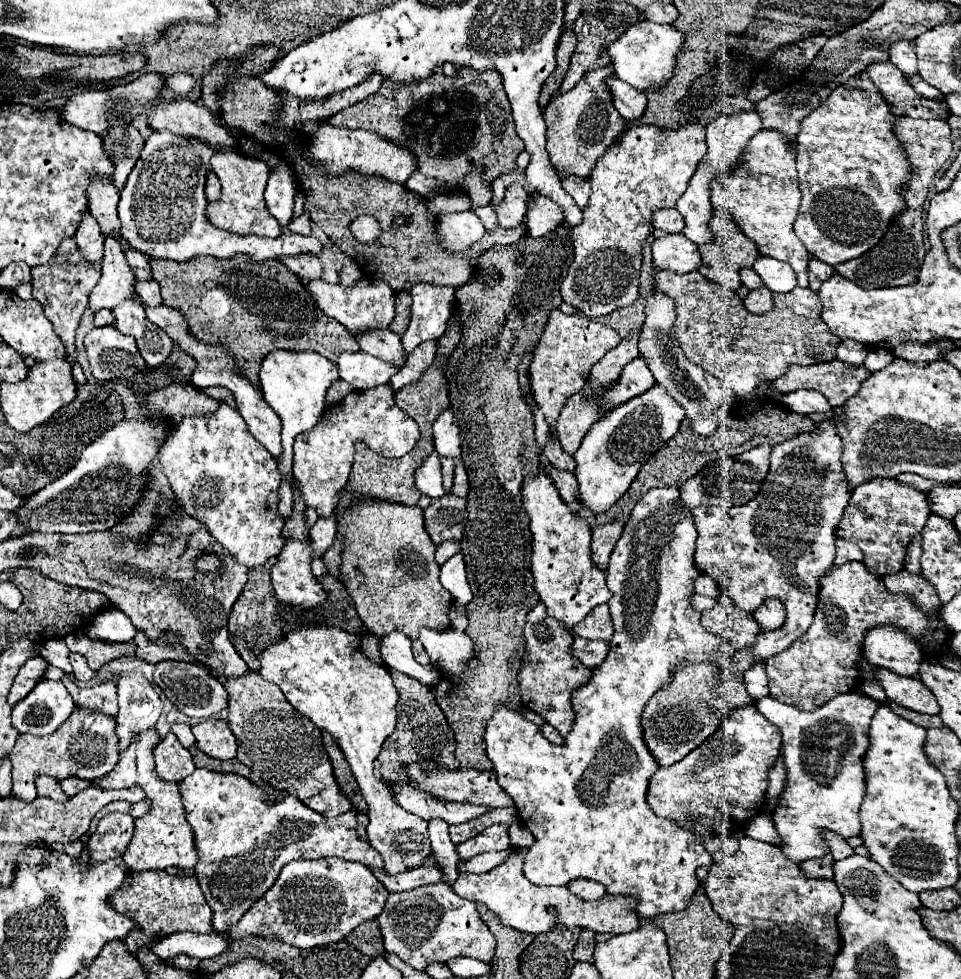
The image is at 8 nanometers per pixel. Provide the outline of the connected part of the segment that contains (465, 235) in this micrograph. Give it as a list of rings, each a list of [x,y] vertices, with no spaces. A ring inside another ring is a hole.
[[[474,210],[466,212],[454,212],[444,214],[434,224],[434,238],[436,242],[448,252],[448,254],[460,254],[468,252],[472,244],[482,240],[484,226],[480,218],[474,214]]]

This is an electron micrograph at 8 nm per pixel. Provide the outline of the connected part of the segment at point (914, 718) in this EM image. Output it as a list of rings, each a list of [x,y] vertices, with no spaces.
[[[888,702],[886,706],[890,706],[898,716],[904,716],[906,720],[910,720],[910,722],[914,722],[914,724],[918,724],[918,726],[922,726],[922,728],[942,728],[944,724],[942,724],[942,720],[940,720],[940,716],[928,716],[928,714],[920,714],[920,712],[914,712],[914,710],[908,710],[908,708],[902,708],[902,706],[898,706],[898,704],[894,704],[894,702]]]

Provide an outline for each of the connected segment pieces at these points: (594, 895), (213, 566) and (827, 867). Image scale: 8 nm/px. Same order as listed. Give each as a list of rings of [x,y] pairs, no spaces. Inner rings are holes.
[[[578,878],[578,880],[572,880],[568,884],[568,888],[572,888],[572,892],[584,900],[598,900],[600,896],[604,896],[606,892],[606,886],[604,884],[598,884],[596,880],[586,880],[586,878]]]
[[[204,556],[196,562],[196,568],[202,572],[210,572],[210,574],[218,574],[220,572],[220,562],[216,560],[216,556]]]
[[[824,854],[820,858],[810,858],[810,860],[804,860],[800,864],[800,870],[804,876],[810,876],[810,878],[832,878],[832,864],[834,864],[834,858],[832,854]]]

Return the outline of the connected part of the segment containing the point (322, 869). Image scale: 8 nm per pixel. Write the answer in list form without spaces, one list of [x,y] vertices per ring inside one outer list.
[[[340,858],[292,860],[288,862],[274,886],[242,916],[234,928],[226,930],[234,940],[250,936],[272,936],[300,950],[340,942],[366,920],[378,918],[384,910],[388,890],[360,862]]]

